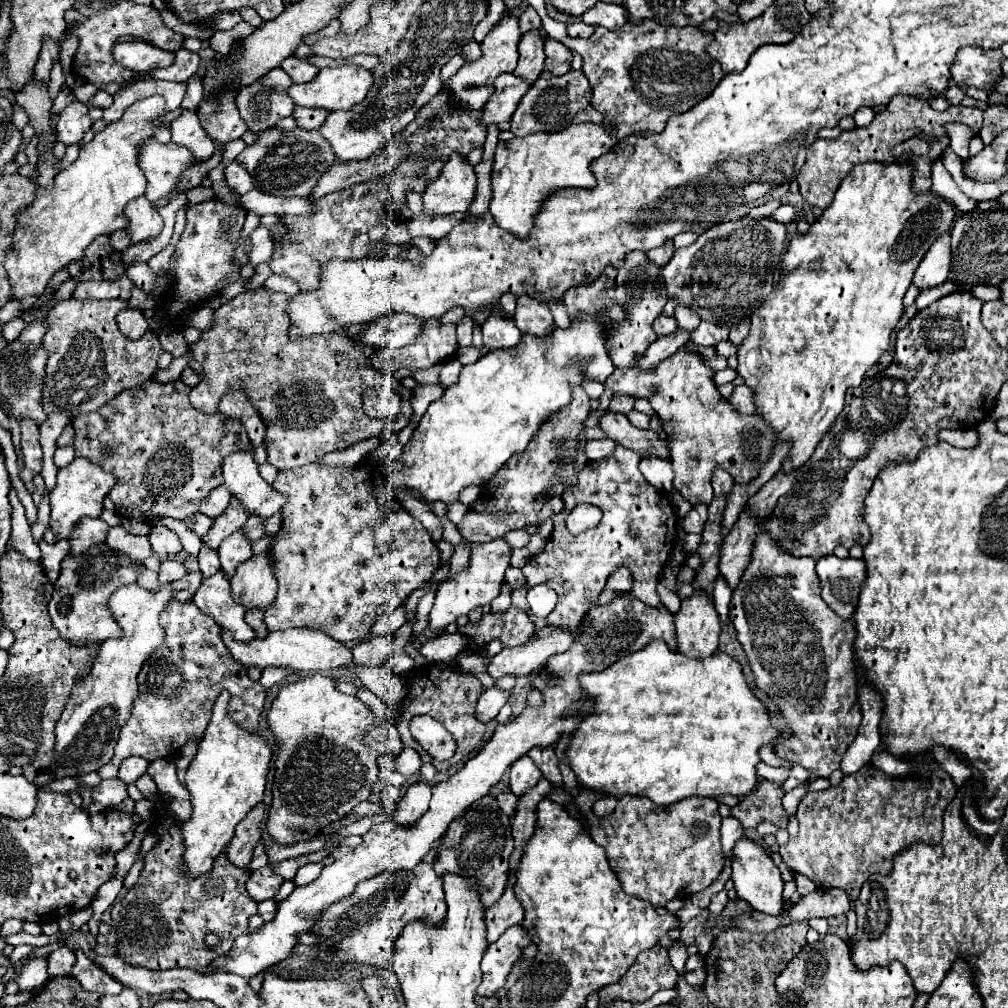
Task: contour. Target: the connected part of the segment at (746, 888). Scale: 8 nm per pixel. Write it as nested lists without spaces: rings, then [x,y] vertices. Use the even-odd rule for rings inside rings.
[[[741,836],[733,848],[731,868],[733,868],[731,878],[733,878],[739,898],[747,900],[757,912],[763,912],[763,914],[779,914],[781,912],[781,908],[783,908],[783,880],[781,880],[779,868],[773,864],[773,860],[765,852],[765,848],[761,848],[751,838]]]

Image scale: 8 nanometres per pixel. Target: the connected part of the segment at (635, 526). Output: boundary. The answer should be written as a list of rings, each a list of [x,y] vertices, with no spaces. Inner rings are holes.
[[[619,444],[609,458],[589,462],[589,466],[579,474],[577,484],[565,490],[563,494],[565,510],[553,516],[553,522],[555,522],[553,536],[549,538],[543,552],[533,556],[523,566],[523,574],[527,582],[523,588],[513,590],[511,594],[513,606],[523,608],[529,614],[529,618],[535,624],[535,632],[539,632],[539,628],[549,628],[549,626],[577,628],[583,622],[587,610],[595,604],[595,600],[603,592],[609,574],[617,566],[627,566],[633,578],[637,578],[637,583],[634,583],[631,591],[627,592],[629,598],[641,600],[649,606],[661,604],[655,586],[675,546],[677,514],[673,504],[669,504],[667,494],[653,488],[645,480],[645,476],[639,472],[637,464],[641,458],[643,458],[641,454]],[[579,502],[591,502],[599,506],[603,510],[603,518],[597,528],[591,528],[579,536],[573,536],[565,526],[565,518],[569,510]],[[535,584],[547,584],[559,596],[555,610],[547,618],[533,616],[527,606],[525,594]]]

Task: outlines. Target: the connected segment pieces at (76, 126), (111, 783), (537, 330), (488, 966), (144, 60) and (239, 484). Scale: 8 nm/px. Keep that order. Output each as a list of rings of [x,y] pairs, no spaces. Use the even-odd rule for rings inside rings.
[[[71,102],[67,104],[61,114],[59,114],[59,120],[57,120],[57,138],[59,142],[63,142],[65,146],[71,146],[71,144],[77,144],[83,134],[91,128],[91,118],[87,114],[87,106],[83,102]]]
[[[119,778],[103,780],[99,786],[93,788],[93,800],[103,804],[104,808],[112,807],[113,804],[125,800],[125,796],[127,796],[125,784]]]
[[[519,296],[515,310],[515,324],[521,332],[531,332],[543,336],[553,326],[553,314],[543,300],[535,300],[533,296]]]
[[[523,924],[511,926],[503,936],[489,944],[487,952],[481,960],[483,970],[483,982],[477,988],[479,996],[493,996],[499,988],[503,988],[507,974],[513,968],[513,962],[519,958],[519,952],[531,944],[531,936],[527,936],[527,930]]]
[[[123,42],[113,46],[113,60],[129,68],[131,72],[149,72],[155,68],[165,68],[173,62],[173,52],[165,52],[145,42]]]
[[[255,446],[249,450],[235,450],[223,460],[223,478],[227,490],[237,496],[245,508],[269,518],[273,516],[287,496],[275,492],[259,474],[259,464],[253,458]]]

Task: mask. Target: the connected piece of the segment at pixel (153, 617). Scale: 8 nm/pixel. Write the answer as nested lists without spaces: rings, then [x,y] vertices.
[[[171,582],[159,584],[157,590],[147,590],[143,586],[125,584],[119,586],[109,600],[109,610],[115,622],[121,626],[121,638],[107,638],[93,660],[91,672],[75,686],[71,700],[67,702],[57,726],[55,726],[55,762],[43,772],[55,772],[55,778],[77,776],[81,772],[93,772],[113,756],[113,746],[117,744],[119,728],[131,714],[131,704],[137,692],[137,674],[145,660],[163,646],[165,630],[159,624],[163,608],[173,600]]]

